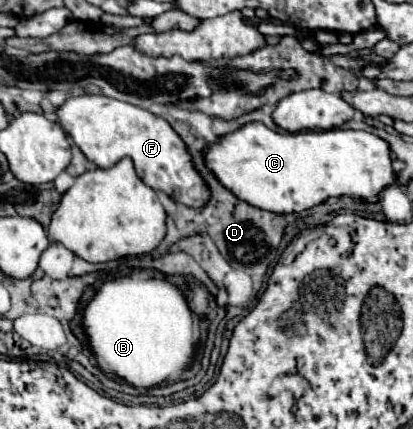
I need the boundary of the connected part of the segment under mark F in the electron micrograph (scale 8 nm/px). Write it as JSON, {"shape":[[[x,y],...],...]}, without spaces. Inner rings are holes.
{"shape":[[[102,94],[72,96],[58,108],[56,114],[62,128],[96,166],[110,168],[122,158],[130,158],[140,180],[152,190],[164,192],[172,200],[190,208],[202,208],[210,202],[210,188],[196,170],[184,140],[164,118]]]}

